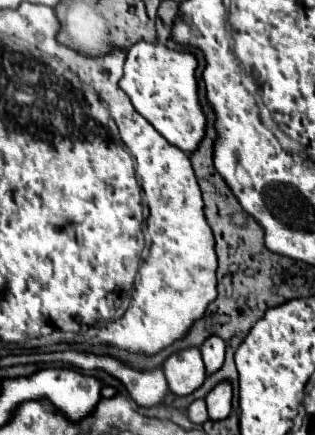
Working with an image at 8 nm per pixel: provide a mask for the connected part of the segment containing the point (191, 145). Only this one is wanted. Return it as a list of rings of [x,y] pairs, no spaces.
[[[138,42],[128,50],[124,76],[120,80],[120,88],[128,94],[136,112],[144,116],[170,144],[184,152],[196,150],[206,126],[206,116],[200,108],[196,92],[196,66],[198,62],[190,52],[168,50],[158,42]]]

